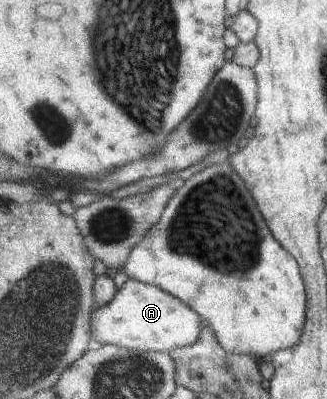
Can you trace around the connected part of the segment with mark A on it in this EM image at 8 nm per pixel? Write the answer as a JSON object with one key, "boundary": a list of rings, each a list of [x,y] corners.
{"boundary":[[[128,278],[108,305],[96,307],[92,318],[94,339],[130,350],[168,352],[198,343],[202,317],[189,304],[161,287]]]}

